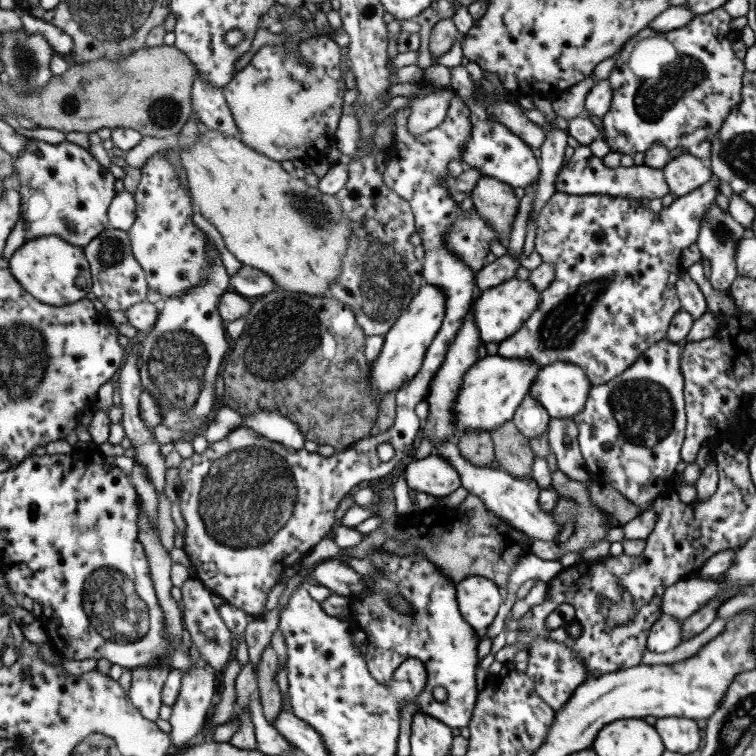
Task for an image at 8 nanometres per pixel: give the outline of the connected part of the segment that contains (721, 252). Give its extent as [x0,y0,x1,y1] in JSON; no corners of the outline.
[696,202,750,292]

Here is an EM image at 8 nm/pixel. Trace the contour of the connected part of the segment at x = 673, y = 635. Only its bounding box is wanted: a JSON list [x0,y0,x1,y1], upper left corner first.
[647,614,682,653]

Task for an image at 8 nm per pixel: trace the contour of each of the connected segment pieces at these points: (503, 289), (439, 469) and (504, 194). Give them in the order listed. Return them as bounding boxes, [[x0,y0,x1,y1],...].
[[474,277,540,344],[403,453,462,499],[471,175,519,244]]

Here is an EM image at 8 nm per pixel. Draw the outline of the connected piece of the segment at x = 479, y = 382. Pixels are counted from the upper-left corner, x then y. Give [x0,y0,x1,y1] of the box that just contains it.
[454,355,540,436]

